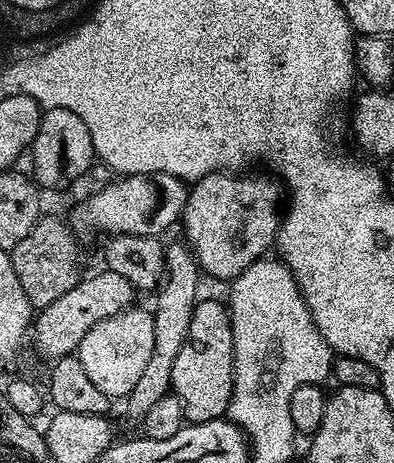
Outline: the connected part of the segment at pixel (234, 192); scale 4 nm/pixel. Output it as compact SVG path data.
M212 173L192 182L183 214L186 237L184 240L193 250L198 266L206 278L218 277L219 280L225 281L224 283L232 282L233 278L243 275L243 271L247 271L251 263L262 260L268 254L265 253L268 249L274 248L277 229L281 226L283 216L282 186L272 176L269 176L270 178L249 176L253 175Z

